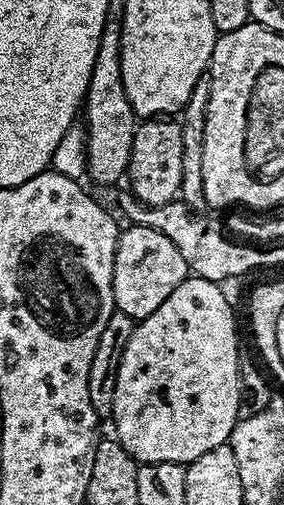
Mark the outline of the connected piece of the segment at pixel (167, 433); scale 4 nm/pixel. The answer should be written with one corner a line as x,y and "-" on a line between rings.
188,277
181,281
181,285
161,301
159,308
136,322
129,345
125,345
125,353
121,353
111,410
115,419
113,435
140,465
161,461
189,464
201,457
201,453
209,453
209,449
228,442
239,422
241,346
235,332
235,311
223,290
220,284
208,279

